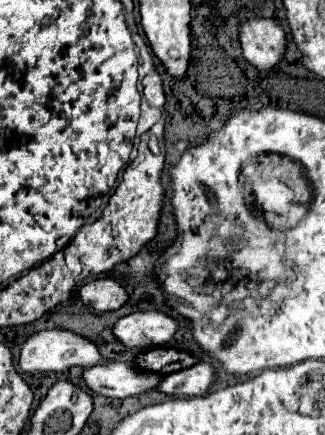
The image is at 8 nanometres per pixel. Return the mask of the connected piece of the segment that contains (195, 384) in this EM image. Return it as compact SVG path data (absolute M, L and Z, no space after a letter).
M199 362L191 368L167 374L159 390L167 396L205 396L217 380L217 370L211 362Z

